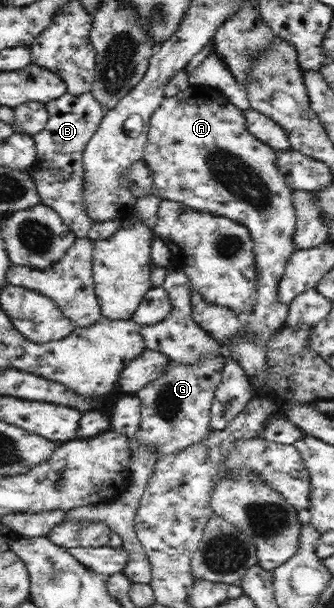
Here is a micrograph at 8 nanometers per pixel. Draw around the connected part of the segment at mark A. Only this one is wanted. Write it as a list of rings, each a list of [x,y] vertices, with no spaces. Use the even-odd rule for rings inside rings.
[[[191,85],[176,96],[163,99],[154,110],[149,120],[149,131],[143,157],[148,161],[154,177],[154,193],[160,199],[177,200],[191,208],[202,212],[210,212],[218,216],[227,216],[232,220],[244,223],[253,240],[255,269],[257,281],[250,295],[249,308],[235,309],[228,305],[214,304],[206,300],[200,291],[190,287],[189,305],[190,314],[194,322],[201,326],[211,336],[218,339],[232,337],[230,348],[231,356],[238,361],[246,371],[250,382],[262,377],[265,363],[263,344],[261,343],[270,331],[286,323],[289,314],[289,305],[282,301],[278,286],[285,271],[285,262],[292,251],[297,247],[294,242],[296,232],[295,213],[291,203],[292,188],[286,181],[286,175],[281,171],[281,154],[269,144],[255,137],[248,129],[246,111],[232,104],[222,91],[208,85]],[[240,329],[256,331],[256,342],[235,342],[234,332]]]

